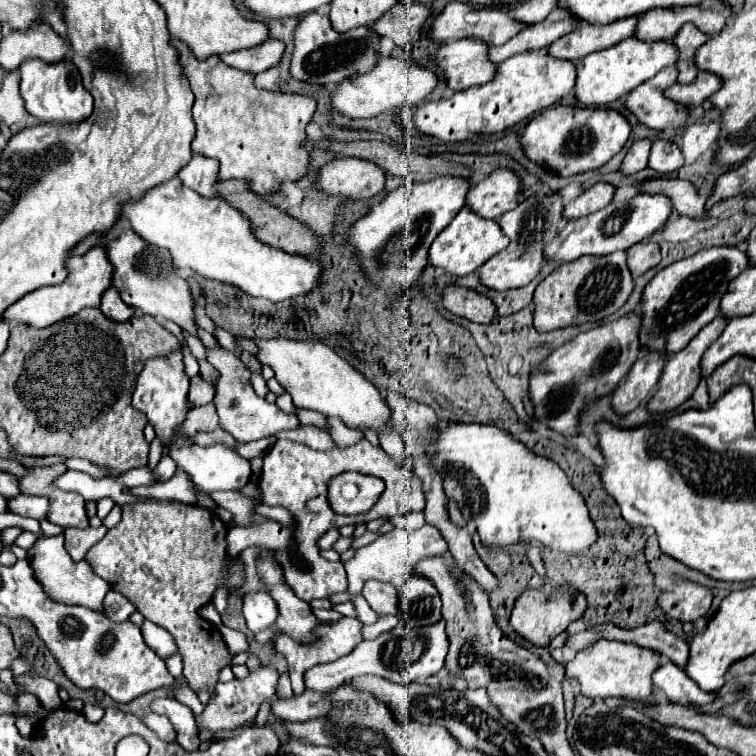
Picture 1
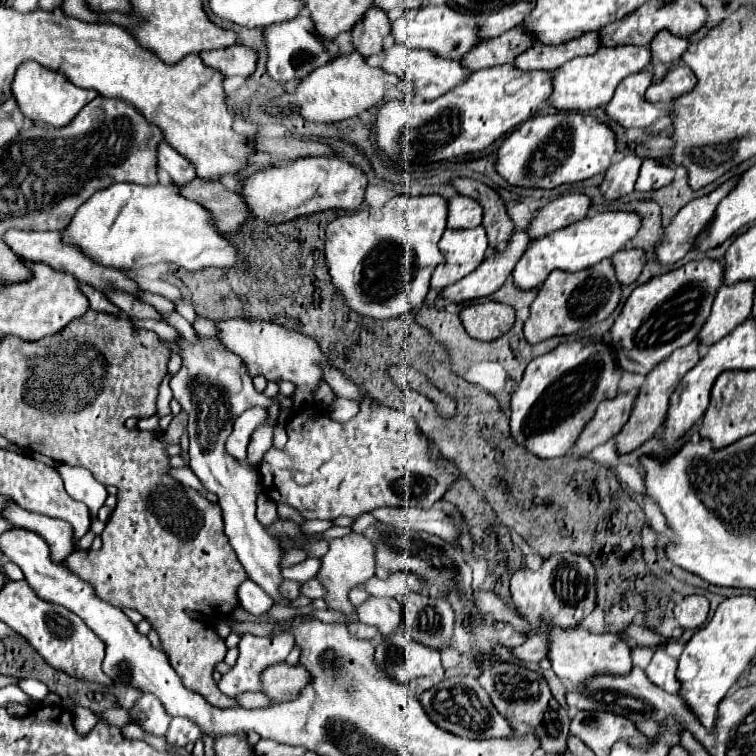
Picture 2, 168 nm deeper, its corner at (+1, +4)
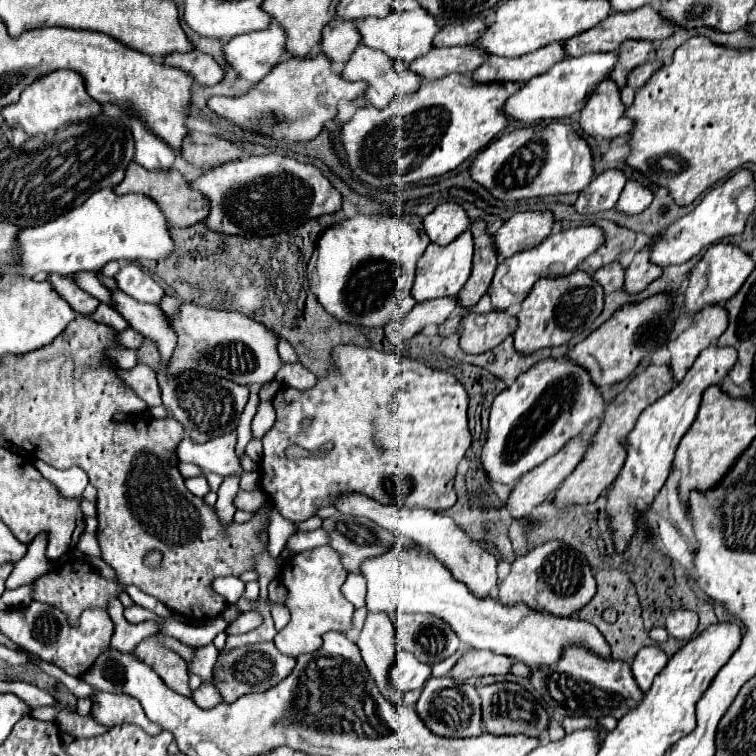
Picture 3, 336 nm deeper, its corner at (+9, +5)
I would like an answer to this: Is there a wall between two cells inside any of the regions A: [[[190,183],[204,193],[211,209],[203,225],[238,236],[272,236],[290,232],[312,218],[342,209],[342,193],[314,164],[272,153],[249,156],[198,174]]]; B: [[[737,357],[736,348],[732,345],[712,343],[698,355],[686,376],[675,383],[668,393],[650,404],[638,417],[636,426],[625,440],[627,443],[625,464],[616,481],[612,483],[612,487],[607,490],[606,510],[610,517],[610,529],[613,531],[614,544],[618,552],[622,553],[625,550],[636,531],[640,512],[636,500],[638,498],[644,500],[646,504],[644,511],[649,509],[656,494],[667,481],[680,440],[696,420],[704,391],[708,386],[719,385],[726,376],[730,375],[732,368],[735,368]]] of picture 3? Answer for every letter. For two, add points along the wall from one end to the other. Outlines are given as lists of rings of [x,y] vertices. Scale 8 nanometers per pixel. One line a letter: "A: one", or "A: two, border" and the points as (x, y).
A: one
B: one

